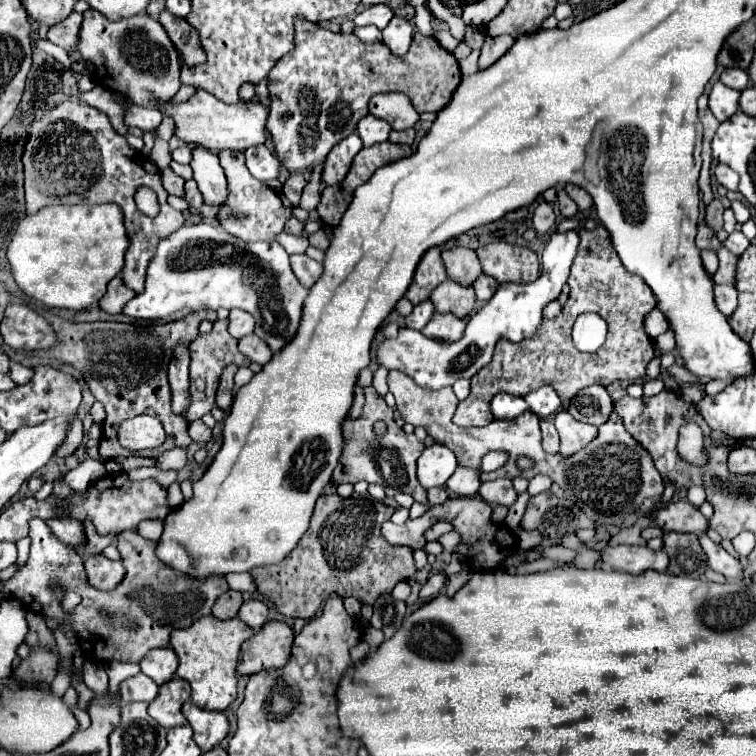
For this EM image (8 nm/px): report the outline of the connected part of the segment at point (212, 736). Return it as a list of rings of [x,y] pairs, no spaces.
[[[190,700],[182,706],[182,714],[194,730],[194,742],[202,752],[212,750],[228,734],[228,720],[222,712],[202,710]]]

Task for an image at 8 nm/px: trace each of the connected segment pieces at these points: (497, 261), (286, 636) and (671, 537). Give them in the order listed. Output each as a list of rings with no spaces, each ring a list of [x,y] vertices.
[[[493,240],[486,246],[480,246],[476,254],[482,262],[484,274],[492,276],[498,284],[526,284],[538,278],[540,262],[536,253],[526,246],[508,244],[505,240]]]
[[[268,620],[252,638],[240,648],[238,672],[256,674],[268,668],[280,668],[290,658],[294,630],[280,620]]]
[[[666,532],[664,534],[664,550],[670,558],[668,574],[700,578],[708,568],[706,554],[694,534]]]

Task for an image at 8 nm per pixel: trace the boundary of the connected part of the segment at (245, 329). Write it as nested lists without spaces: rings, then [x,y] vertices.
[[[230,310],[230,326],[228,326],[228,332],[234,336],[234,338],[242,338],[242,336],[248,336],[254,332],[254,318],[244,312],[244,310]]]

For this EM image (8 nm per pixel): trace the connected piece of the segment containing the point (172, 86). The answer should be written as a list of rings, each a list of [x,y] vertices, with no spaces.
[[[86,10],[82,28],[78,32],[76,50],[80,52],[80,58],[88,58],[90,62],[94,62],[98,54],[98,62],[108,76],[102,78],[104,84],[142,108],[156,108],[158,104],[164,104],[182,86],[182,56],[178,56],[178,50],[170,42],[162,24],[146,12],[112,22],[100,12]]]

